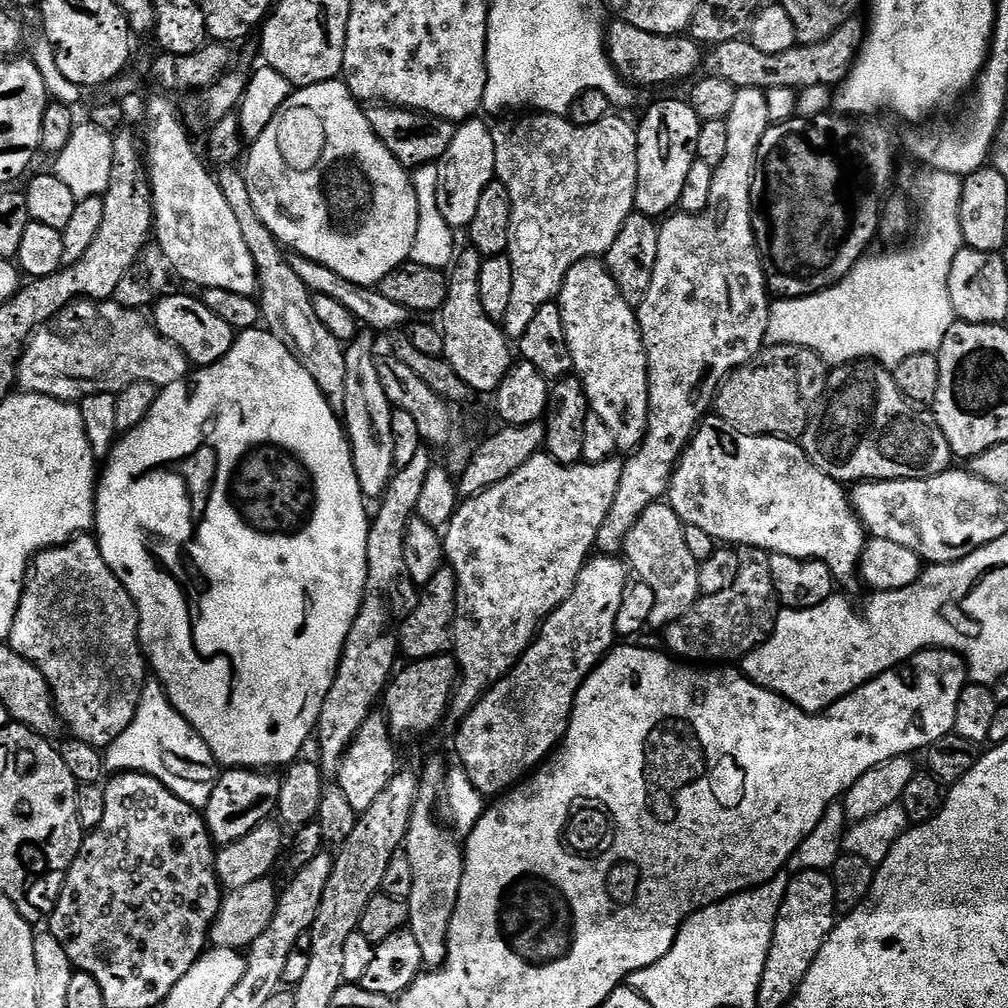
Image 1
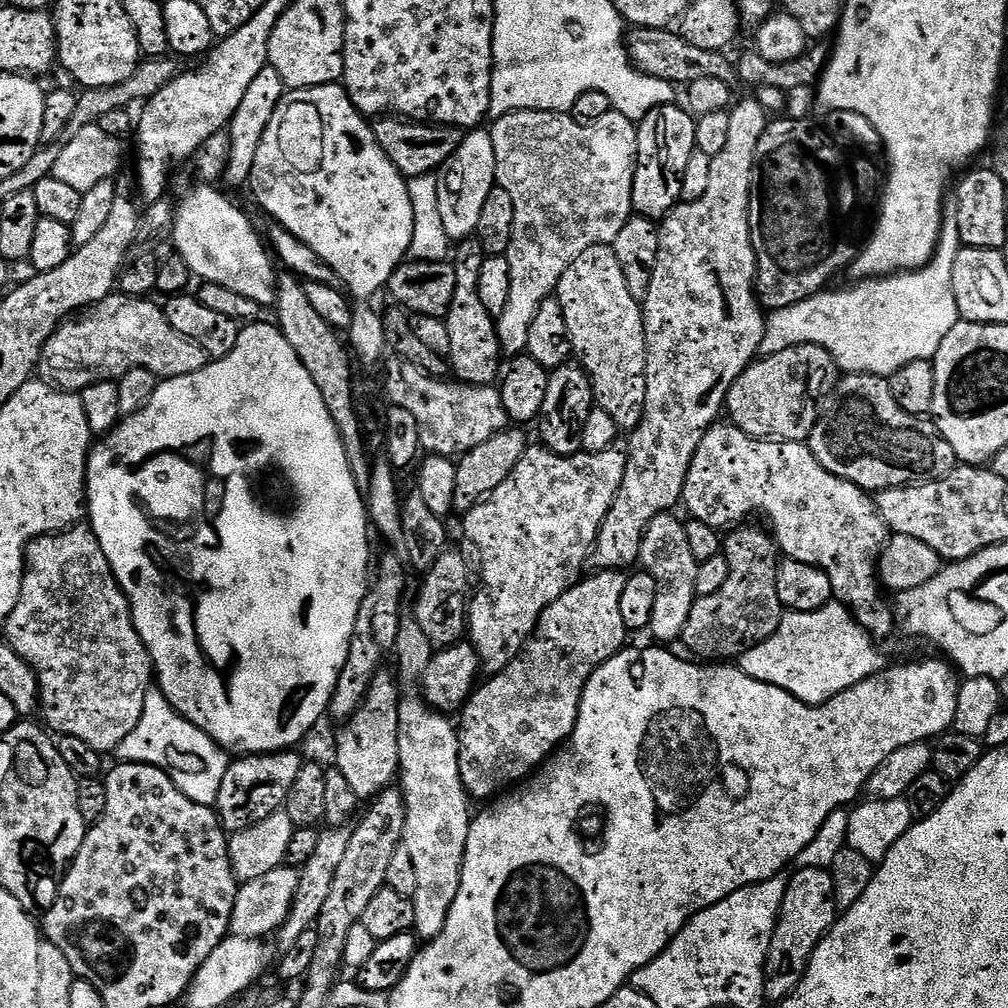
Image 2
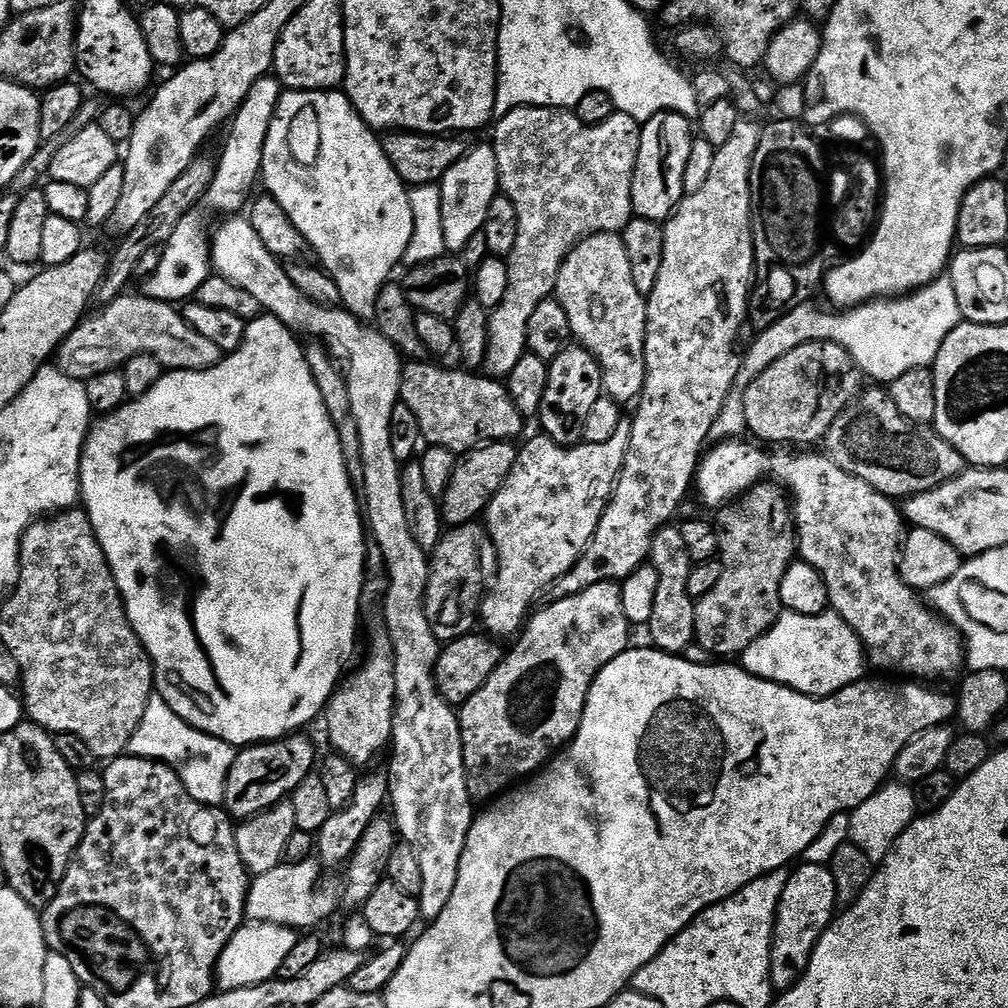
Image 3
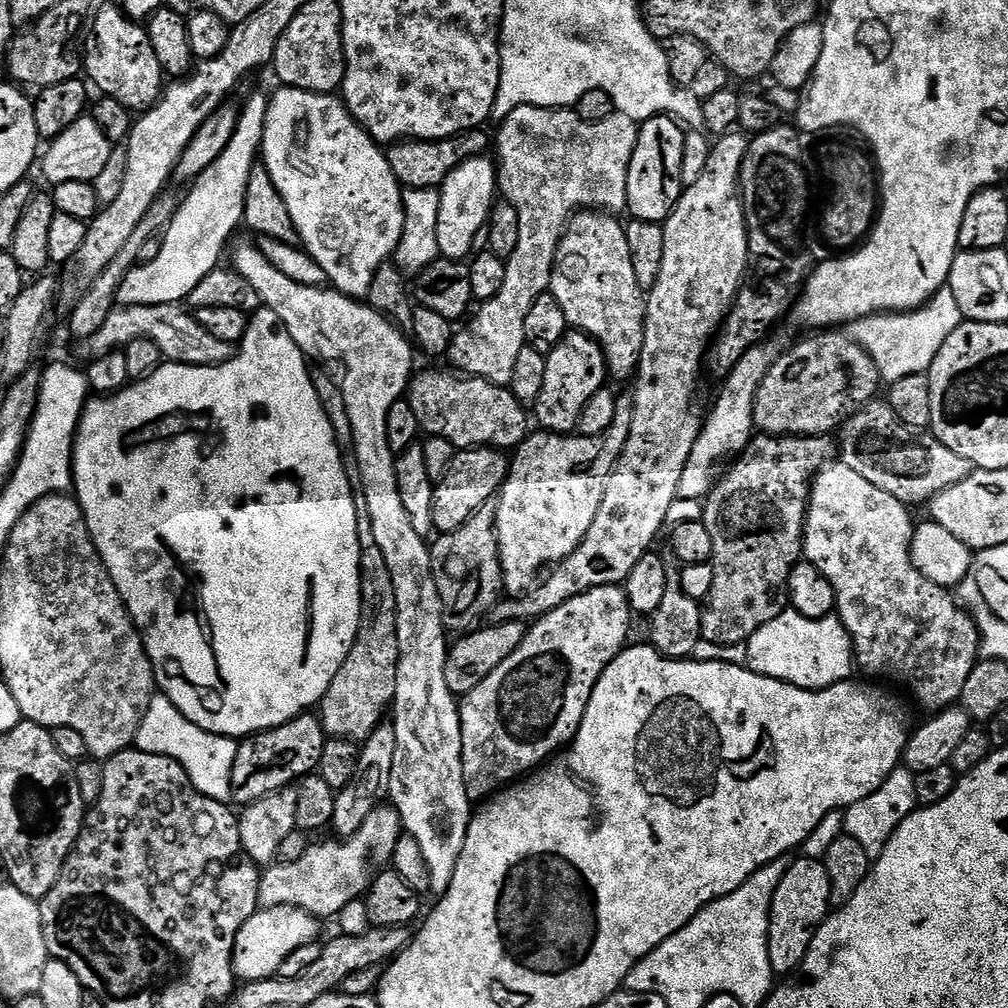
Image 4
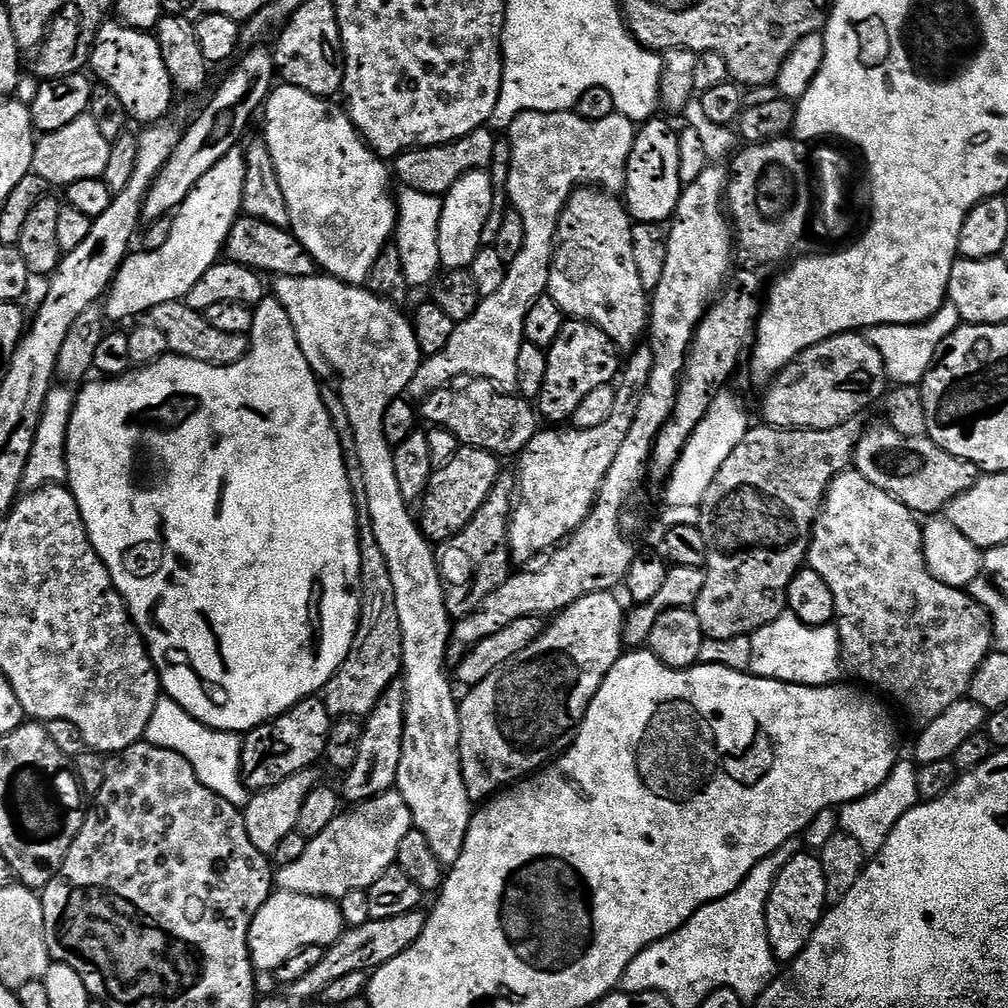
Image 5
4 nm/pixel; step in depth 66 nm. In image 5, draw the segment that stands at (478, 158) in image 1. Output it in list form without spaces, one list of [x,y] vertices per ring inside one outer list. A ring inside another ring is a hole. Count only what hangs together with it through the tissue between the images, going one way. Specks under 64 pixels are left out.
[[[487,171],[467,172],[443,197],[442,218],[438,222],[438,254],[445,269],[471,269],[474,258],[479,254],[482,226],[491,212],[494,194],[491,178]]]

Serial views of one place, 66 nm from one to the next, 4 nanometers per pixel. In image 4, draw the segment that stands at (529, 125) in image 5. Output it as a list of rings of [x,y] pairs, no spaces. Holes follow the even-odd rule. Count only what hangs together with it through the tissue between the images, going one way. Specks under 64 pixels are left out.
[[[529,104],[515,108],[499,128],[500,133],[494,136],[495,159],[498,161],[498,192],[518,210],[518,246],[506,261],[506,282],[502,282],[502,290],[498,290],[493,300],[483,301],[479,305],[480,313],[471,317],[472,325],[465,332],[457,331],[453,335],[450,361],[453,364],[451,367],[461,373],[507,386],[510,378],[514,378],[514,361],[526,346],[526,314],[537,298],[549,291],[556,251],[569,220],[581,210],[620,214],[627,209],[626,178],[640,129],[637,121],[617,111],[610,118],[602,118],[602,122],[586,122],[578,118],[575,110],[535,108]]]

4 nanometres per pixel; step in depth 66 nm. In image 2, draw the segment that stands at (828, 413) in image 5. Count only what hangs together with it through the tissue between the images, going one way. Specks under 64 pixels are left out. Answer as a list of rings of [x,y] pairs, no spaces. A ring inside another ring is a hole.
[[[799,344],[790,350],[782,350],[778,354],[760,356],[752,361],[736,381],[730,386],[726,401],[726,416],[731,423],[735,424],[756,440],[795,440],[807,441],[812,433],[812,424],[808,420],[808,412],[812,412],[827,396],[835,393],[838,383],[838,367],[836,359],[822,346],[813,344]]]

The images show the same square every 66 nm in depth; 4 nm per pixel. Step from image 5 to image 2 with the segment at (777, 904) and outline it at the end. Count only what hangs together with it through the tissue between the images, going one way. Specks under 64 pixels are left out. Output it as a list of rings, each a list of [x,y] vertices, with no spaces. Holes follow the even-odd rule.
[[[801,867],[795,871],[789,875],[786,894],[782,898],[776,929],[764,963],[764,998],[768,1002],[786,999],[798,986],[798,982],[802,982],[818,942],[838,919],[831,871],[827,868]]]

